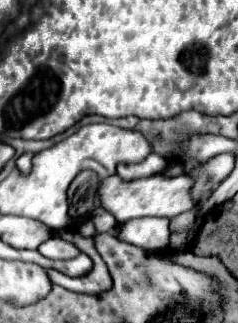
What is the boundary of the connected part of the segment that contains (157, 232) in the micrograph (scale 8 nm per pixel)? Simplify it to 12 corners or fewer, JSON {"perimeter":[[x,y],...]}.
{"perimeter":[[133,218],[115,236],[147,250],[167,246],[169,218]]}

